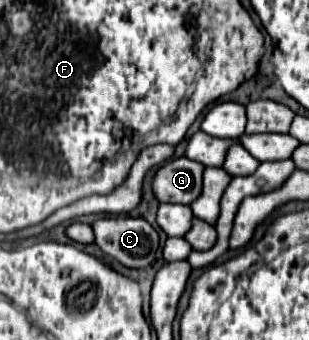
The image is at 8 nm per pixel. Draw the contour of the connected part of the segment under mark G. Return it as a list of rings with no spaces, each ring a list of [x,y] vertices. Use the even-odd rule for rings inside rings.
[[[178,158],[160,166],[152,178],[152,192],[158,202],[190,204],[202,192],[202,170],[204,166]]]

